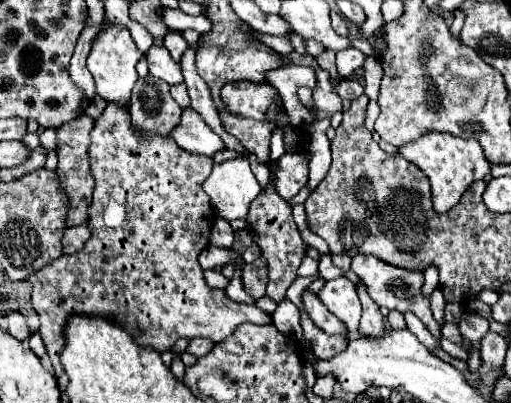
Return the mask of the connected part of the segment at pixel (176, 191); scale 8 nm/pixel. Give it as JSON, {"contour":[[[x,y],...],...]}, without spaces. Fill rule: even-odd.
{"contour":[[[107,106],[103,110],[103,114],[95,120],[95,126],[91,130],[91,142],[89,142],[89,164],[91,164],[91,174],[95,178],[95,188],[93,188],[93,198],[91,198],[91,204],[87,208],[89,212],[89,218],[87,218],[87,226],[91,228],[91,238],[85,242],[83,250],[71,254],[71,256],[61,256],[59,260],[51,262],[51,266],[45,266],[45,270],[39,270],[39,274],[33,274],[31,282],[33,282],[33,292],[31,292],[31,304],[33,308],[37,310],[39,318],[41,318],[41,328],[39,328],[39,334],[43,338],[43,344],[47,348],[47,354],[53,362],[53,368],[55,368],[55,374],[57,376],[63,376],[63,366],[61,366],[61,352],[63,352],[63,346],[65,346],[65,334],[63,334],[63,326],[67,324],[67,318],[69,316],[99,316],[103,314],[103,318],[109,318],[113,322],[117,322],[119,326],[123,326],[131,336],[133,340],[139,344],[139,346],[151,346],[153,350],[157,350],[159,354],[165,352],[165,350],[171,350],[173,344],[179,340],[179,338],[195,338],[195,336],[201,336],[201,338],[209,338],[211,342],[223,342],[225,338],[229,338],[235,328],[243,322],[253,322],[253,324],[269,324],[271,322],[271,316],[263,310],[259,310],[257,306],[247,306],[247,304],[239,304],[239,302],[233,302],[231,298],[227,298],[225,290],[213,290],[207,286],[205,278],[203,278],[203,270],[197,262],[199,254],[205,250],[205,246],[209,244],[209,234],[211,234],[211,224],[215,220],[213,216],[213,210],[211,210],[211,204],[209,204],[209,198],[207,194],[203,192],[201,184],[207,180],[207,176],[211,174],[211,168],[213,168],[213,158],[209,156],[201,156],[201,154],[189,154],[185,150],[181,150],[173,138],[149,138],[149,140],[141,140],[133,134],[131,130],[131,118],[127,118],[127,110],[125,108],[117,108],[117,106]]]}

